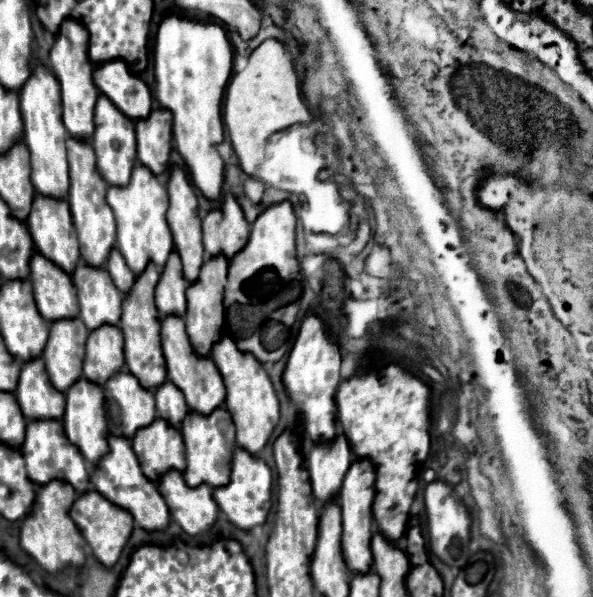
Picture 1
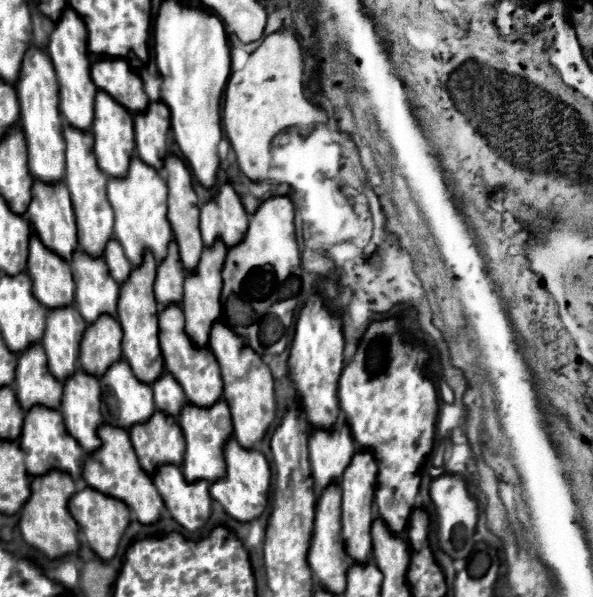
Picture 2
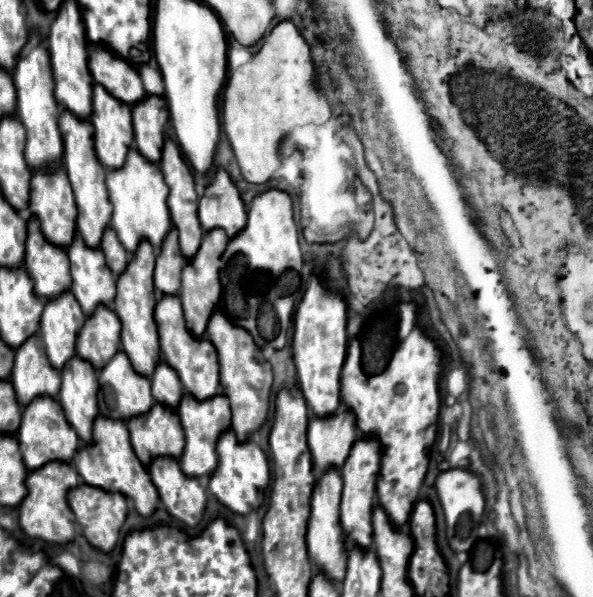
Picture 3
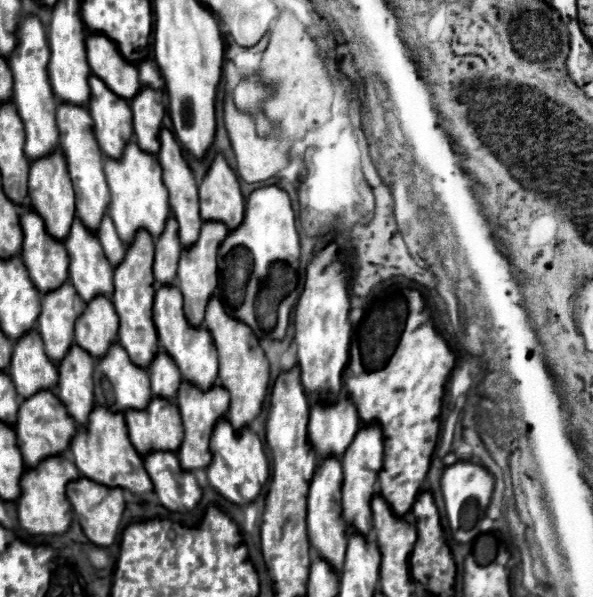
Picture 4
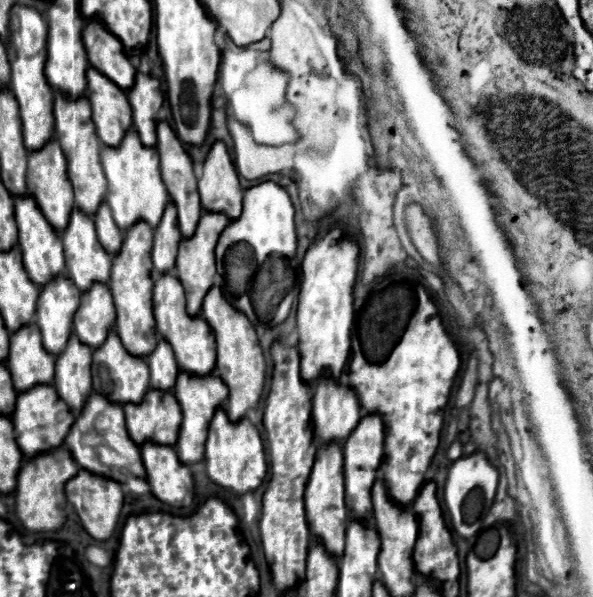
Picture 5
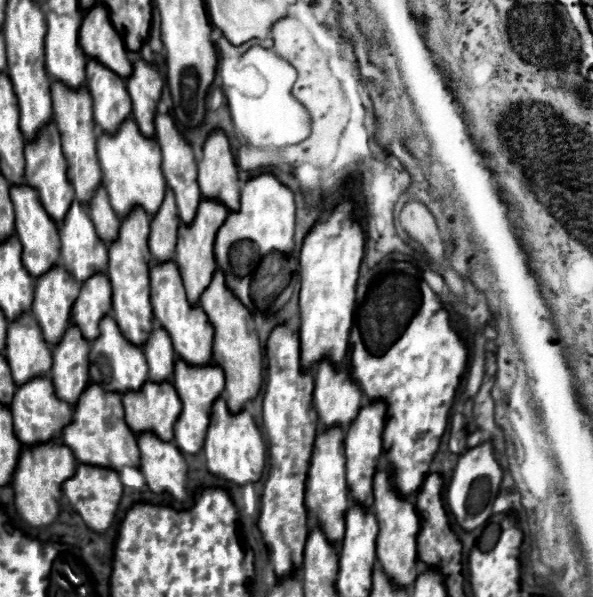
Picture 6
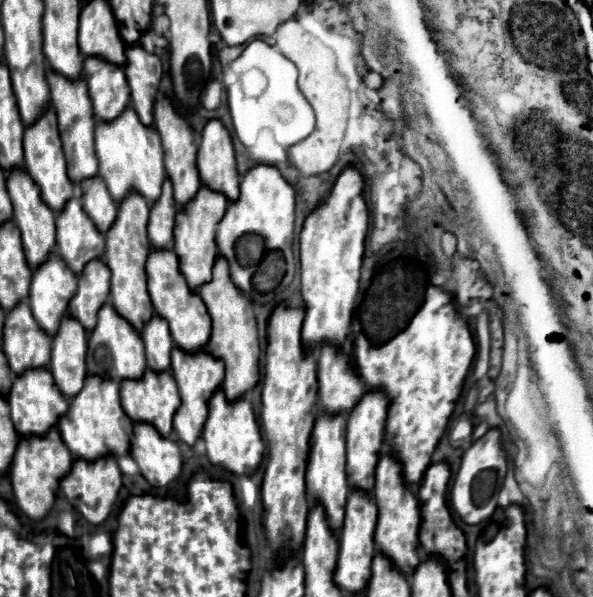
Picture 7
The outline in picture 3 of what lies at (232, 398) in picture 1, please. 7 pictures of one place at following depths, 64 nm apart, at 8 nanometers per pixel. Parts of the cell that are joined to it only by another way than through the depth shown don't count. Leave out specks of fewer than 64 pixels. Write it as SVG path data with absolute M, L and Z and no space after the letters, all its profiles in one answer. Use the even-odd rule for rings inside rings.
M214 308L208 324L206 336L216 348L220 362L220 386L222 392L230 398L230 426L240 442L244 442L258 426L264 424L270 406L270 386L272 386L272 368L262 358L262 350L254 344L252 336L244 328L236 328L220 308Z

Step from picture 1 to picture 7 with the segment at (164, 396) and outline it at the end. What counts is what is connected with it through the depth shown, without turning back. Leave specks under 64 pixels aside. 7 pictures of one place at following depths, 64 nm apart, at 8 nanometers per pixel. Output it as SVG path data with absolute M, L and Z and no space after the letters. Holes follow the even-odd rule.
M152 314L148 328L144 328L144 352L146 362L152 370L168 370L170 368L170 350L172 350L172 334L168 332L168 324L158 314Z

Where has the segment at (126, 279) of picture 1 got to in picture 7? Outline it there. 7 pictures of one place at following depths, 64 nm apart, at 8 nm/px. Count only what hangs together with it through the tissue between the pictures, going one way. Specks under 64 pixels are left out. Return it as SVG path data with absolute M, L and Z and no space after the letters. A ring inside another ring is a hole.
M100 176L84 180L84 184L78 184L78 194L88 218L94 222L98 232L106 234L116 220L116 202L110 198L104 180Z

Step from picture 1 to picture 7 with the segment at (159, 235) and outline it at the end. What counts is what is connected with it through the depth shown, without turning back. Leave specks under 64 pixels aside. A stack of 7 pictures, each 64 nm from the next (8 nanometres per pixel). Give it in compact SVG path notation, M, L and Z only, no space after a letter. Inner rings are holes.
M128 104L126 110L114 118L112 122L98 122L94 130L94 146L98 158L98 176L104 180L112 200L118 204L130 188L136 188L148 204L152 204L160 192L164 182L164 152L162 140L154 126L144 126L136 114L136 110Z

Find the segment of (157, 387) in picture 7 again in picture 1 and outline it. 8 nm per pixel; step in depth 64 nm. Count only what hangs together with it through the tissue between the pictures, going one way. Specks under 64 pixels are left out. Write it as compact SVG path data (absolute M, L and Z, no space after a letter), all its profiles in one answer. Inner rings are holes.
M156 418L152 428L140 428L132 436L132 450L144 476L150 480L158 480L166 470L184 472L186 468L182 434L162 418Z

